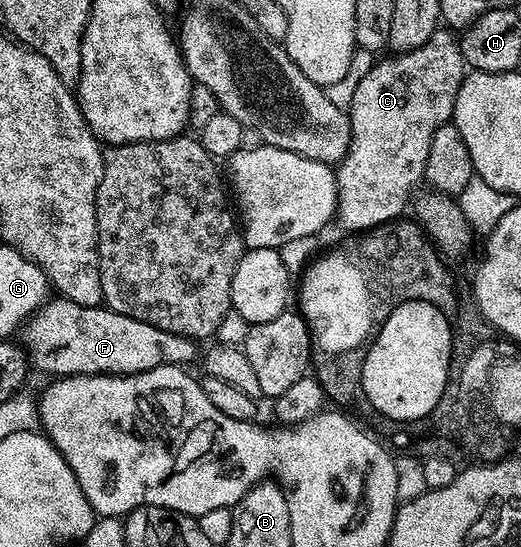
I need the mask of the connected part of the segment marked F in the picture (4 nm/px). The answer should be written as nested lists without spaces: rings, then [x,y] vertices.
[[[63,296],[53,297],[39,306],[29,316],[22,327],[24,334],[23,349],[33,367],[36,366],[48,376],[71,376],[74,374],[137,374],[153,370],[159,366],[183,367],[196,354],[197,343],[180,334],[171,334],[162,328],[154,328],[154,324],[146,324],[142,320],[134,320],[130,316],[122,316],[118,312],[99,306],[83,306],[71,302]]]

